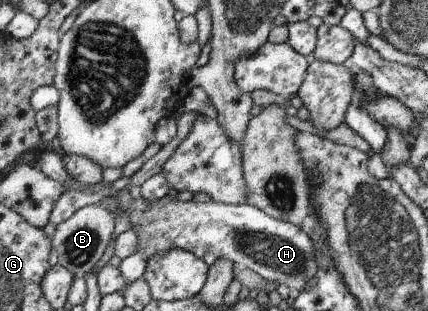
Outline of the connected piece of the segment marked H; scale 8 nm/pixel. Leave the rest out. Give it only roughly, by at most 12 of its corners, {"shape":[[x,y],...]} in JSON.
{"shape":[[133,200],[146,260],[213,253],[303,291],[305,226],[247,203]]}

